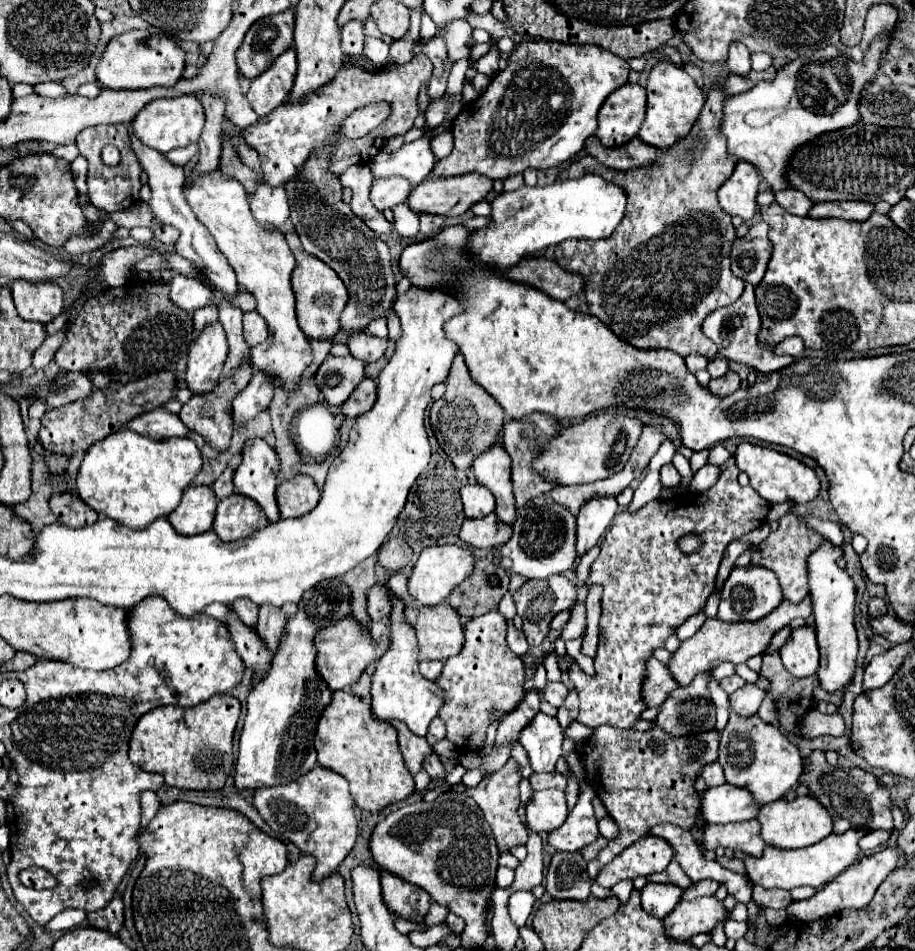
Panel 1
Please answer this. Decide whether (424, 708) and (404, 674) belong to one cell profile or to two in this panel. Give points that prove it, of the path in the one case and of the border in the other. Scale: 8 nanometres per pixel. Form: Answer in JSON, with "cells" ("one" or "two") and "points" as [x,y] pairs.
{"cells":"one","points":[[416,692]]}

